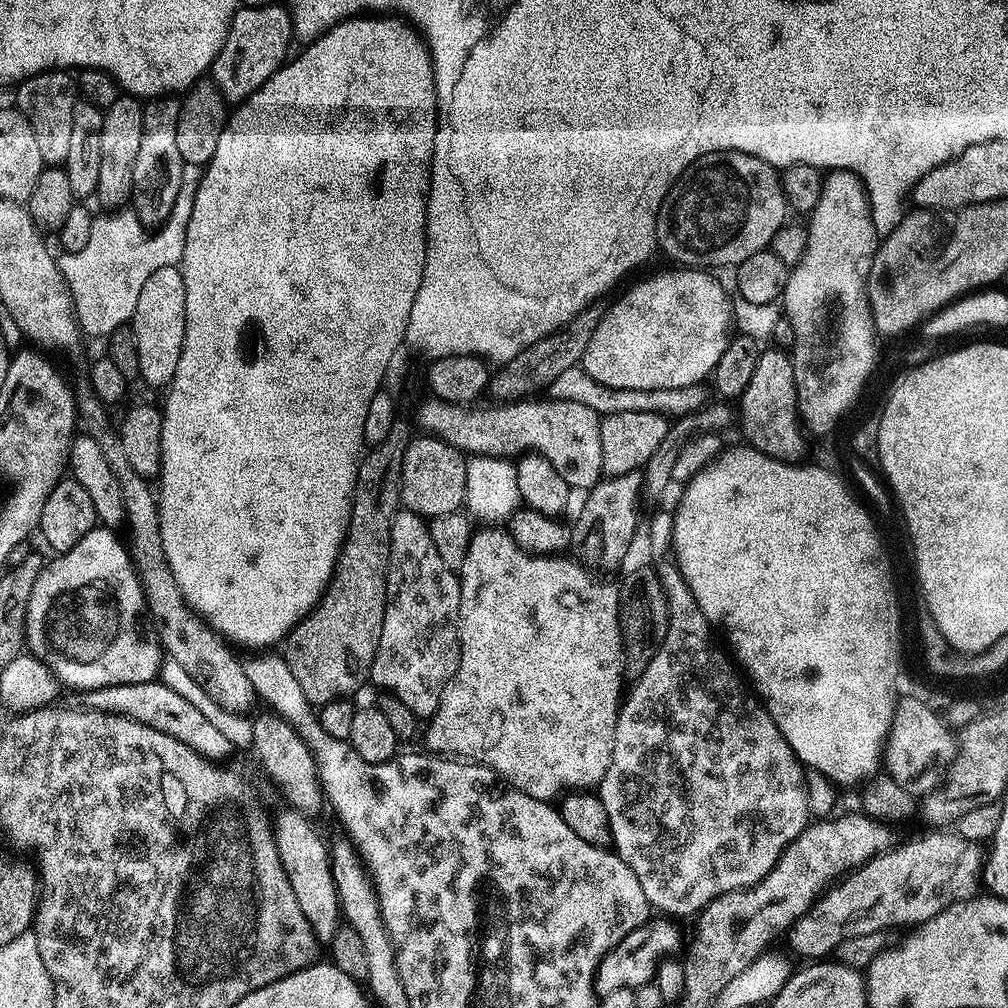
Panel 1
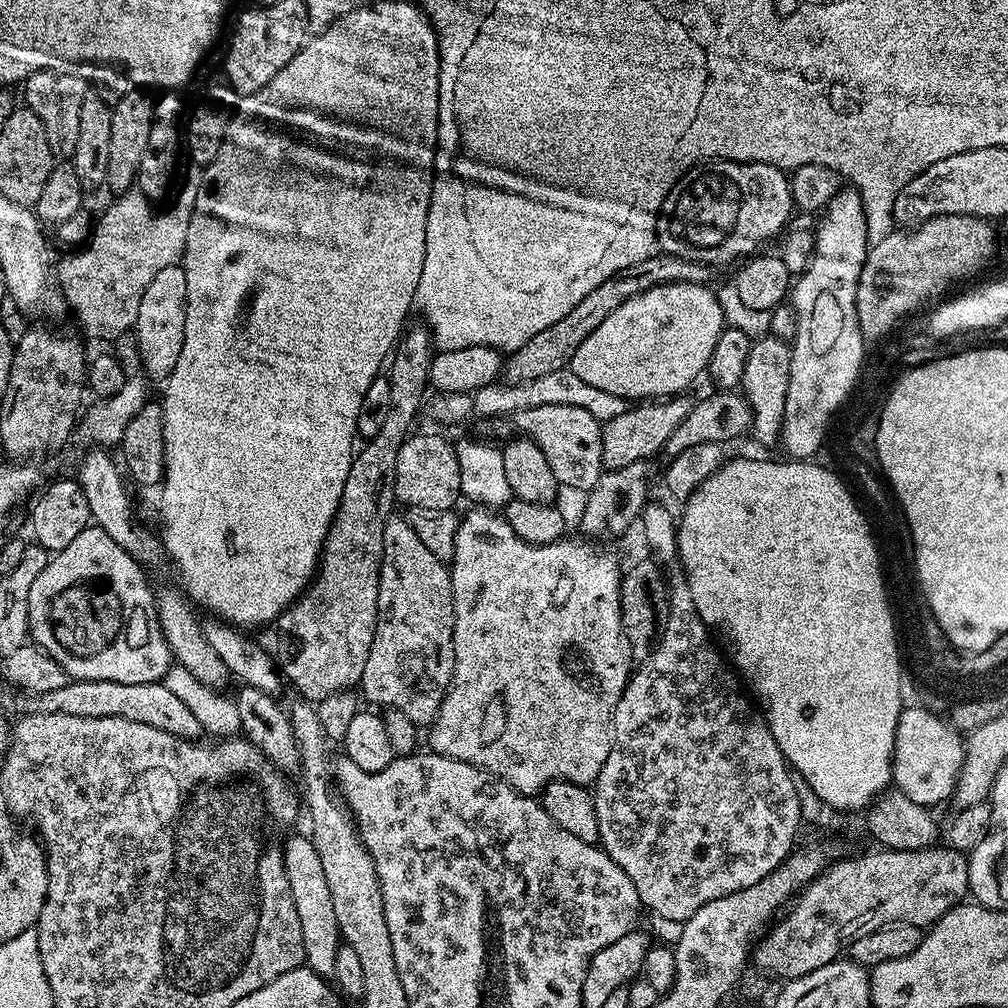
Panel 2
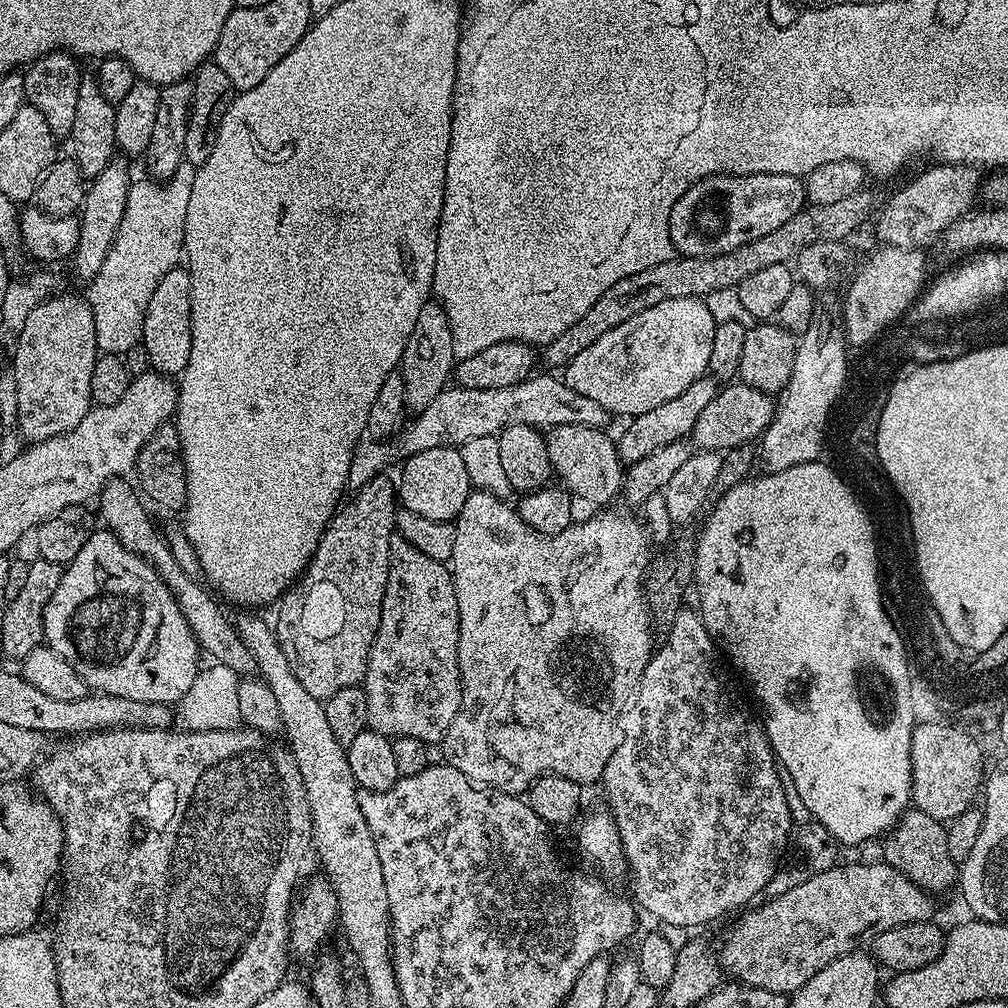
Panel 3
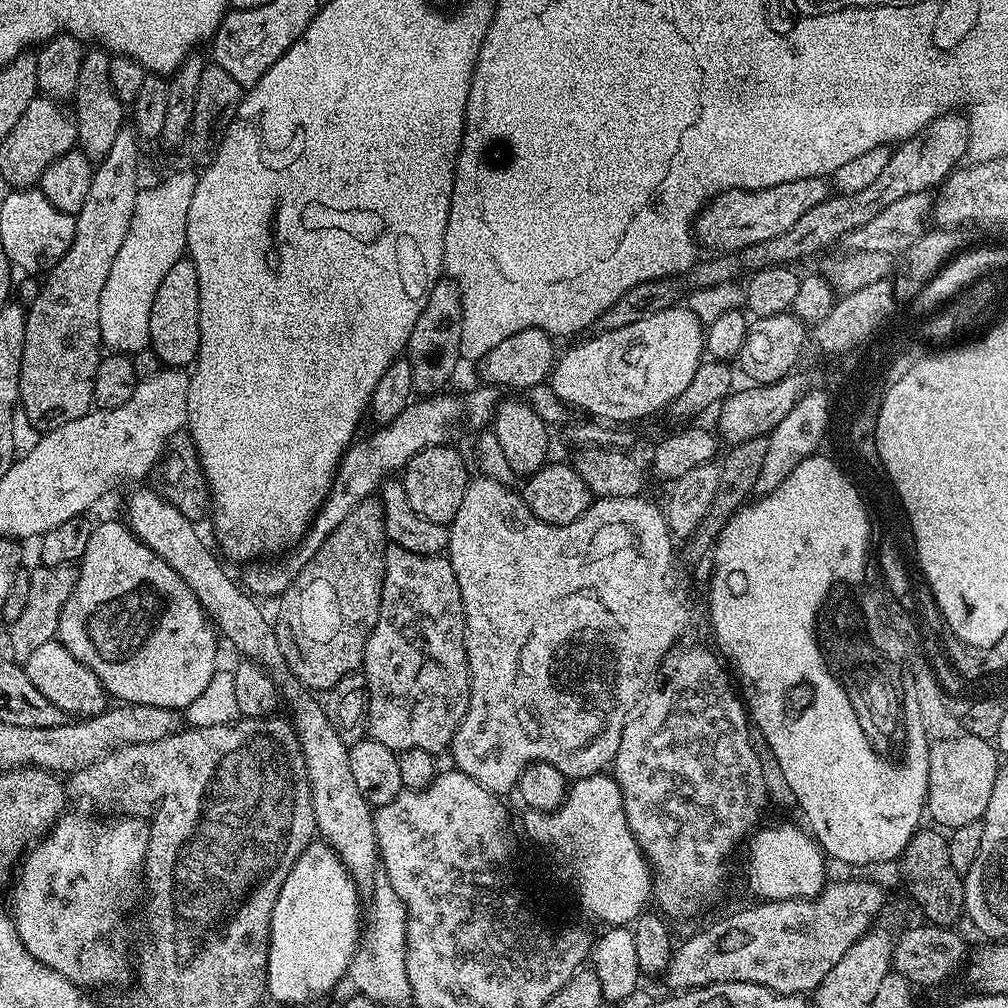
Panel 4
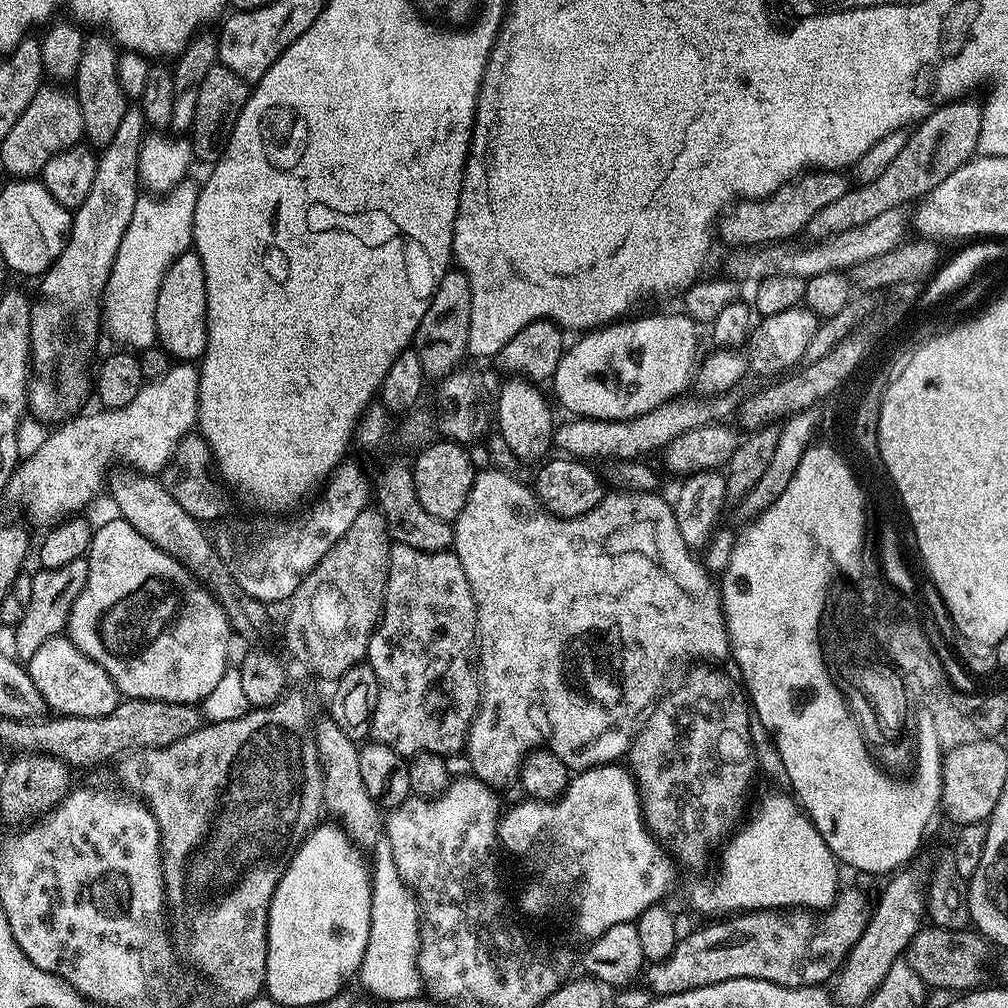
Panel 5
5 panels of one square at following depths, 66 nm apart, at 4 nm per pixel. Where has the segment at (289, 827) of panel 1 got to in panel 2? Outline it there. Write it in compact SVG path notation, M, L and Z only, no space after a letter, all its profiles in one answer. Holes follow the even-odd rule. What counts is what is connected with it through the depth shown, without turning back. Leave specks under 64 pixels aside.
M289 835L284 841L284 865L292 897L304 930L304 959L307 967L328 974L336 967L336 955L342 943L340 927L334 914L334 902L322 866L322 858L307 835Z

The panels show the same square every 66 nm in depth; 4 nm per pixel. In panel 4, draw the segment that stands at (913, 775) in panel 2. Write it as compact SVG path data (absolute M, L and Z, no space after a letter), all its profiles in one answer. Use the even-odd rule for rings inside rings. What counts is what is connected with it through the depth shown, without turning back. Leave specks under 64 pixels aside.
M963 734L957 740L944 740L941 744L933 743L926 801L927 815L932 815L931 823L944 830L953 830L967 823L983 821L984 812L990 806L996 776L1002 767L999 758L997 749L989 741L969 734Z

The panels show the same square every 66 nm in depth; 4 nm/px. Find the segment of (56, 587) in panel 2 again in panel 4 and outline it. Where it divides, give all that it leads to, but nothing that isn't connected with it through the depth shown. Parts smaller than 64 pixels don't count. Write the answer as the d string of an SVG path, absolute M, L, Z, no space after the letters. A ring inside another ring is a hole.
M104 520L100 525L97 523L93 527L90 542L86 542L84 555L78 561L78 575L74 590L70 594L70 598L66 598L63 608L60 609L60 621L56 635L60 645L66 650L70 650L70 654L74 654L74 658L78 658L78 662L82 662L82 666L94 670L94 674L102 682L105 693L109 697L117 696L117 701L125 704L145 704L177 710L188 709L190 704L206 689L206 686L209 686L212 676L218 669L218 663L216 663L218 632L203 605L186 586L186 582L182 578L178 578L178 574L174 574L174 570L170 570L170 566L166 566L166 562L162 562L162 558L158 558L158 554L154 554L154 550L147 548L127 523L119 524L116 520Z

